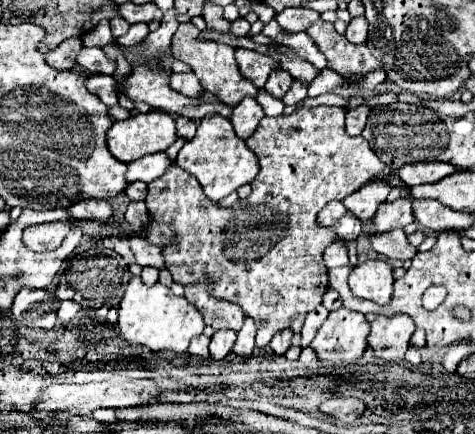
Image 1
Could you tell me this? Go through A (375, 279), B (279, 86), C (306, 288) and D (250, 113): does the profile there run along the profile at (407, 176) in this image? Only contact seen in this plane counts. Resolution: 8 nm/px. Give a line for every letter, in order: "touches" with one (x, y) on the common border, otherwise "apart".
A: apart
B: apart
C: touches (398, 177)
D: apart

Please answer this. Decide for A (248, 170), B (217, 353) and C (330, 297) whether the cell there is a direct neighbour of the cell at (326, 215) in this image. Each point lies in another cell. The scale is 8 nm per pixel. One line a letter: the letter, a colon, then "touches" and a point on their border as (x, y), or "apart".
A: apart
B: apart
C: apart

